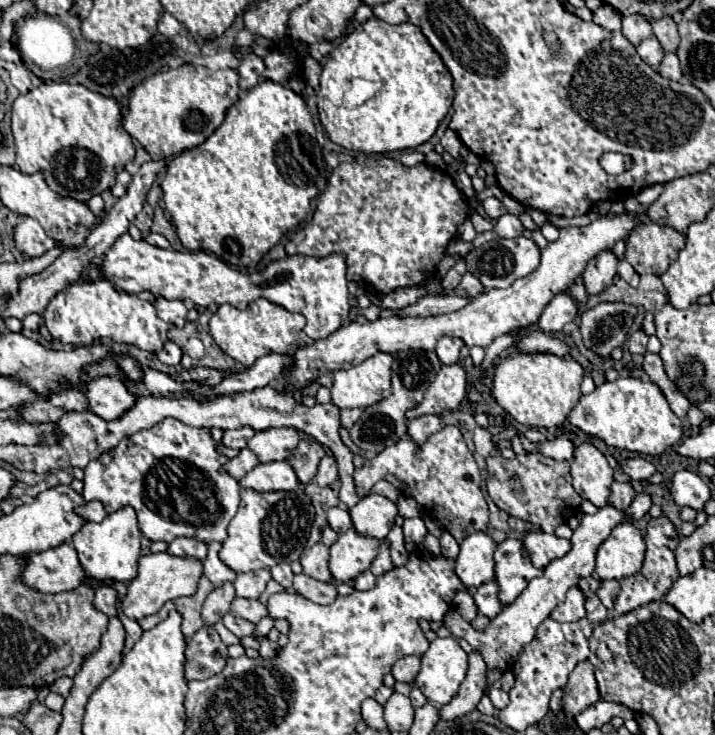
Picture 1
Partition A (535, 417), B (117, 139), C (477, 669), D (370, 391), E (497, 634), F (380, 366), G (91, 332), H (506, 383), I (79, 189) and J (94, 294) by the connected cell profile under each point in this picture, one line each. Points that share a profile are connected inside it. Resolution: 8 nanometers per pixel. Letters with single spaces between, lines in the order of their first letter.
A H
B I
C
D F
E
G J

